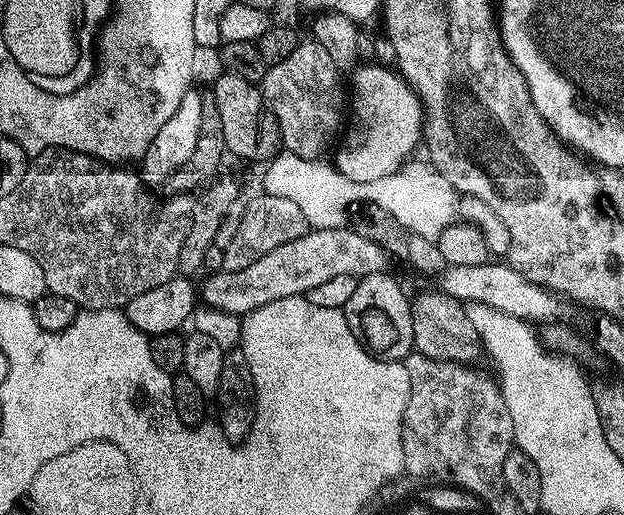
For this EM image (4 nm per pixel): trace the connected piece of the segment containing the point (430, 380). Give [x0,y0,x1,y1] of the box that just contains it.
[406,353,515,496]

